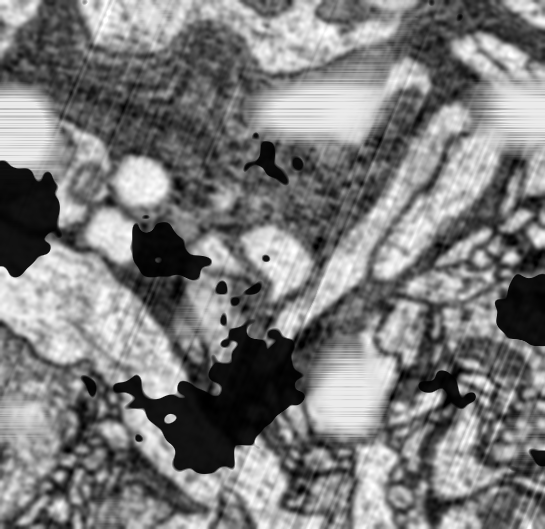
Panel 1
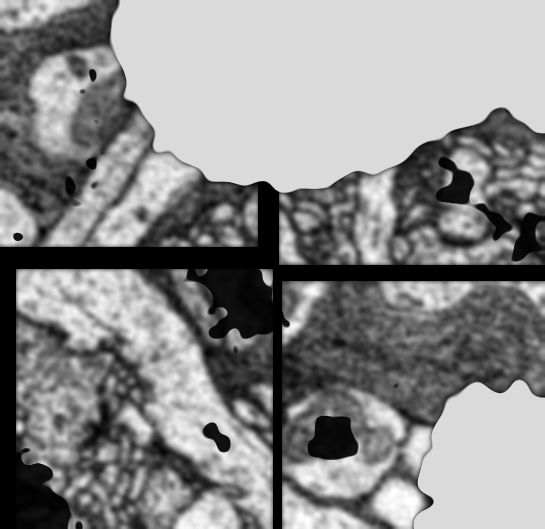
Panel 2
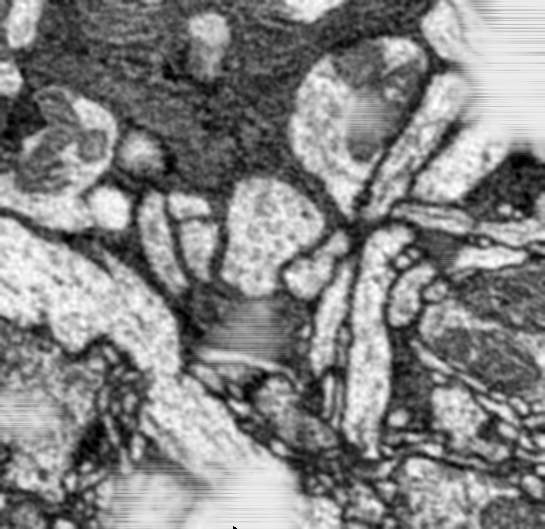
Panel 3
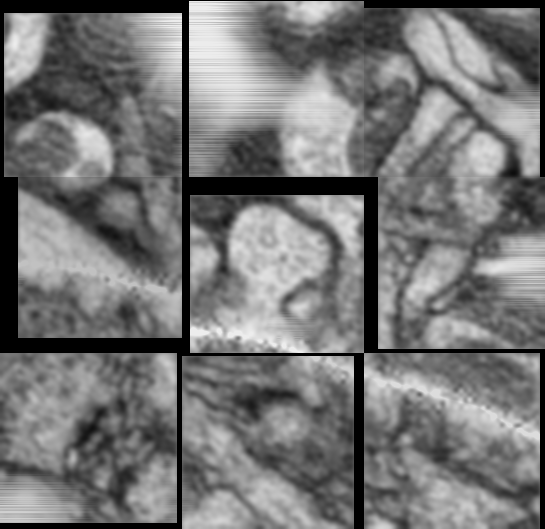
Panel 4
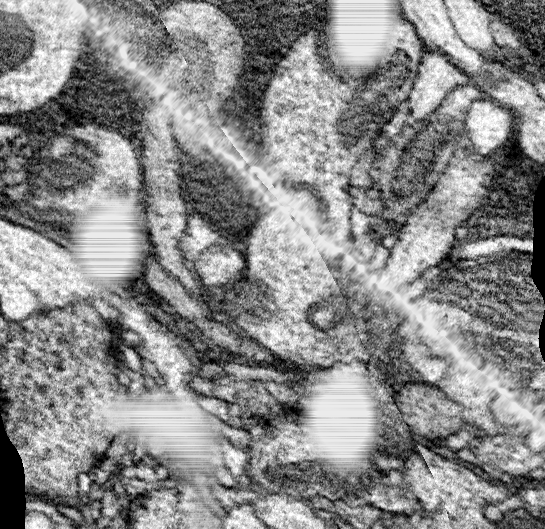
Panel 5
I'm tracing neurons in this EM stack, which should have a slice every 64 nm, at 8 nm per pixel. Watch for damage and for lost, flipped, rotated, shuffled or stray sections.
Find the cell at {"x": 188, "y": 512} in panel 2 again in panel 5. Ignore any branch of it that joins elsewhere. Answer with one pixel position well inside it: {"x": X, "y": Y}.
{"x": 241, "y": 528}

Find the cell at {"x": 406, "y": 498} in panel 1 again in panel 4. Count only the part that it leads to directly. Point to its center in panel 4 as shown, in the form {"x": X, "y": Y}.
{"x": 387, "y": 504}

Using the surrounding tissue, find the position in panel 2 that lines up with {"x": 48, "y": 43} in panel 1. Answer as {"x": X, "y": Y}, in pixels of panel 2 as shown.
{"x": 334, "y": 311}

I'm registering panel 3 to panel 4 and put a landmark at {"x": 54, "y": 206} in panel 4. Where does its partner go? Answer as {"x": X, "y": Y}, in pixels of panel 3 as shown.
{"x": 55, "y": 241}

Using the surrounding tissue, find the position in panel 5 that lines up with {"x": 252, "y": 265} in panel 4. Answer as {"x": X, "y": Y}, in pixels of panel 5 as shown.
{"x": 274, "y": 274}

